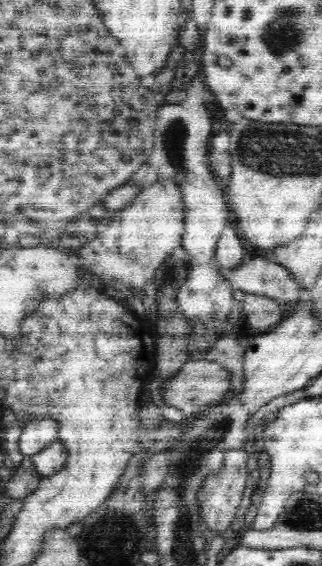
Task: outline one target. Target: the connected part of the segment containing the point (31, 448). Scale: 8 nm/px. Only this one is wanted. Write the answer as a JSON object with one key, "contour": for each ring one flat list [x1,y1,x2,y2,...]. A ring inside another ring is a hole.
{"contour":[[50,417,31,419,21,432,19,448,24,457,32,457,57,440,57,423]]}

